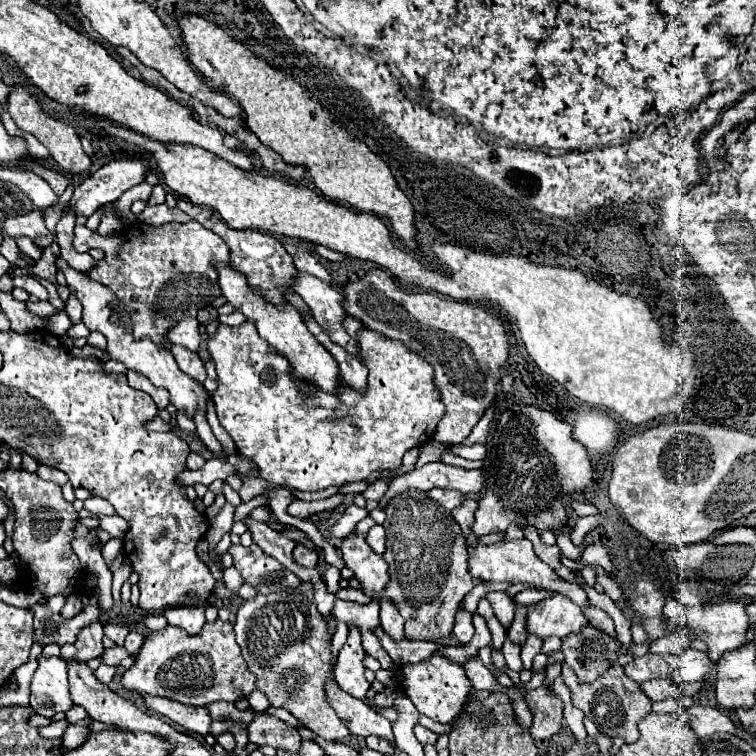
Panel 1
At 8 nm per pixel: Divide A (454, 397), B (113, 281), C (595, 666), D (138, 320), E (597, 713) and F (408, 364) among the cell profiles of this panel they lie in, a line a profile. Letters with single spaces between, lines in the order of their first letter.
A
B D
C
E
F

